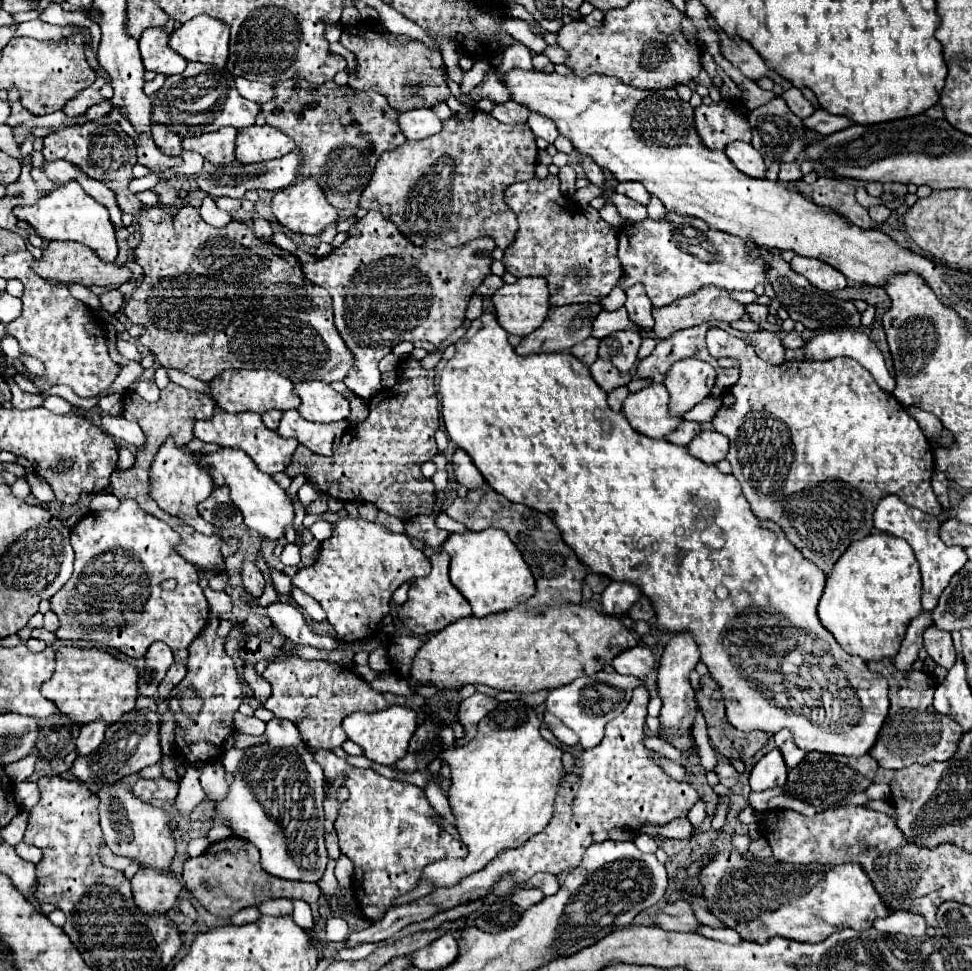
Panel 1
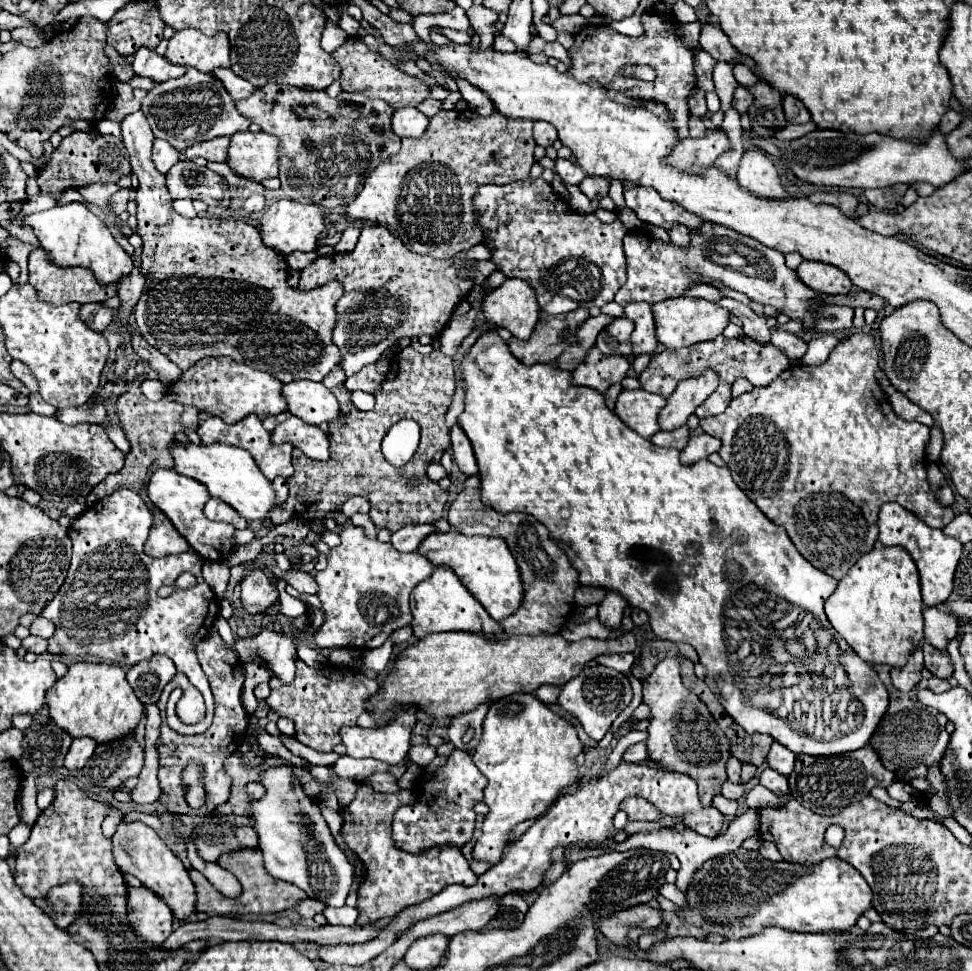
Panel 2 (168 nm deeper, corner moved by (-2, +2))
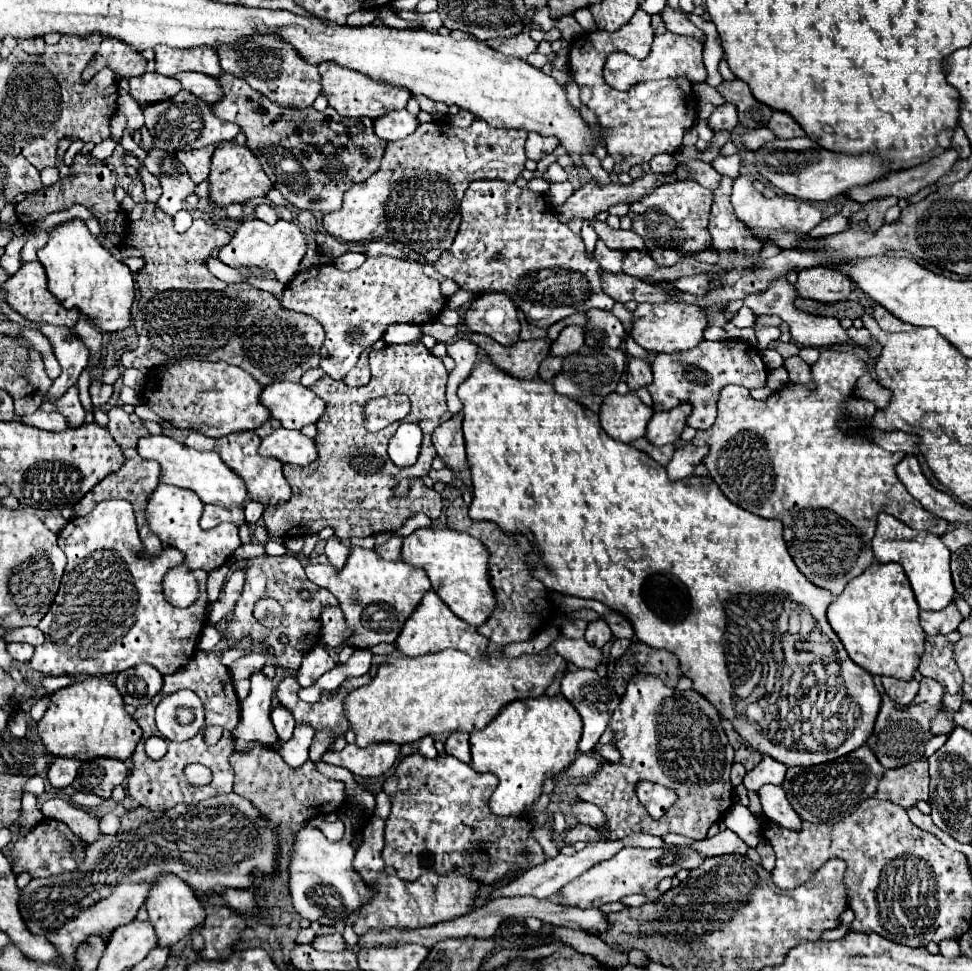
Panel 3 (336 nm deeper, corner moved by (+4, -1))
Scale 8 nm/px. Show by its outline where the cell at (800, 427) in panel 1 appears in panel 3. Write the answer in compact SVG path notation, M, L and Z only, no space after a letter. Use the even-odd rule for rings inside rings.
M825 348L821 350L821 356L819 360L811 366L811 374L813 374L813 382L815 382L815 390L807 390L803 384L793 384L789 382L787 386L783 386L779 392L775 392L769 400L755 400L751 398L749 390L747 388L741 388L741 386L725 386L721 390L721 396L719 396L719 414L717 414L717 420L715 424L709 428L709 430L701 430L697 432L697 436L693 438L693 444L695 446L703 446L707 444L709 446L709 454L703 458L703 464L707 466L709 470L709 476L713 478L713 482L719 486L719 490L737 506L745 508L747 512L753 512L761 518L779 518L785 526L785 542L787 542L787 548L789 548L789 554L791 558L795 560L797 568L801 570L801 574L813 582L815 586L819 588L825 588L829 590L833 596L839 596L845 588L845 584L849 584L855 576L859 576L861 572L865 572L865 568L871 566L873 562L873 554L871 554L871 538L873 538L873 532L875 532L875 524L877 524L877 516L881 512L885 514L891 514L895 516L897 520L901 520L903 524L907 524L909 528L915 528L915 530L925 530L925 532L931 532L931 534L937 534L937 536L943 536L947 532L947 522L939 516L933 516L931 512L927 512L919 500L915 500L907 490L905 486L901 484L901 480L897 478L895 474L895 464L903 458L903 454L891 454L891 452L885 452L883 448L871 444L869 440L865 440L859 432L843 432L839 430L839 420L845 416L843 414L843 406L847 404L847 400L853 396L853 388L855 388L855 382L859 376L863 376L867 372L865 364L859 360L859 356L849 350L849 352L839 352L839 350L833 350L833 348Z

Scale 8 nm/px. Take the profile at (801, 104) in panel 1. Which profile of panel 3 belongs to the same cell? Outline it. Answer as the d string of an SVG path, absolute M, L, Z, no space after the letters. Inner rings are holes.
M773 112L771 120L769 120L769 128L777 138L783 138L783 140L805 136L803 128L785 112Z

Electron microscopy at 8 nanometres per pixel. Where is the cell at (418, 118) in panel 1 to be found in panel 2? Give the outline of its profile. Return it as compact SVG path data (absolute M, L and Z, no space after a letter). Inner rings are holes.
M403 107L393 115L393 133L399 137L421 137L429 125L429 117L415 107Z

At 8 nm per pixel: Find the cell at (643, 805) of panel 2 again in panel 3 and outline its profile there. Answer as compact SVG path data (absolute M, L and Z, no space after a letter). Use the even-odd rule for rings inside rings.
M639 674L631 678L627 684L627 692L621 698L621 704L617 712L609 720L609 728L613 730L615 748L621 752L619 762L601 762L601 768L597 774L587 778L583 784L575 786L575 792L581 800L593 802L601 808L607 822L601 828L595 828L601 832L605 840L619 840L633 832L647 832L653 836L663 836L667 832L677 832L687 836L689 840L703 840L707 836L707 828L711 824L721 822L723 814L733 806L733 786L729 782L729 772L733 764L733 746L729 744L725 730L721 726L721 714L711 704L711 720L707 718L707 702L705 700L675 700L677 692L673 688L667 688L659 678ZM641 780L649 780L655 784L661 784L665 788L673 788L677 792L675 804L665 812L661 820L653 820L641 802L637 800L637 784Z

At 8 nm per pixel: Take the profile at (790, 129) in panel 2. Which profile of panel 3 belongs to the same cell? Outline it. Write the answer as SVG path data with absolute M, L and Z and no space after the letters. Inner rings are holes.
M755 128L755 130L749 130L745 134L739 136L739 142L743 146L743 150L749 150L749 152L755 152L757 148L761 148L761 144L773 140L775 134L769 130L769 128Z

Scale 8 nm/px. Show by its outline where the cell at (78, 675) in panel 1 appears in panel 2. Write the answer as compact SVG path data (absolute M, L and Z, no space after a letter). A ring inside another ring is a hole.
M73 663L65 677L47 689L47 705L51 719L73 737L93 737L97 743L107 743L131 733L143 717L143 705L135 697L125 679L121 665L107 663Z

